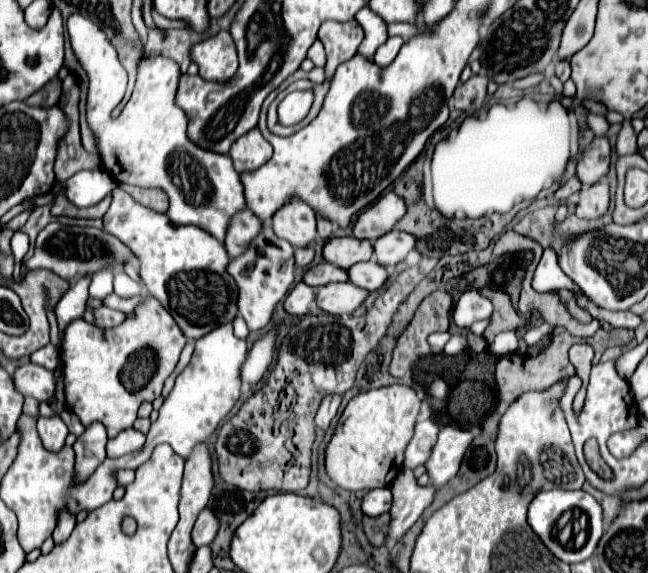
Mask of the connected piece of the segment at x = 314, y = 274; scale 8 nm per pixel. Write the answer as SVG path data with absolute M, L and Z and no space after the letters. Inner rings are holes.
M319 262L315 266L311 266L305 274L303 274L303 282L311 288L323 286L323 284L331 284L331 282L347 282L347 270L341 270L333 264L327 262Z

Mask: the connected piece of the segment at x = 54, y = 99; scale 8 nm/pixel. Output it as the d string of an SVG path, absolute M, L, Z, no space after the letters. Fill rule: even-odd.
M55 78L49 84L45 84L41 90L37 90L37 94L29 96L25 102L29 106L51 108L51 106L55 106L59 102L59 96L61 96L61 82L59 82L59 78Z

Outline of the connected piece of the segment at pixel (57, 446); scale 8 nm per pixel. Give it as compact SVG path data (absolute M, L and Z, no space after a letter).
M59 416L39 417L37 420L37 434L41 438L41 444L49 452L59 452L65 444L65 438L69 434L65 422Z

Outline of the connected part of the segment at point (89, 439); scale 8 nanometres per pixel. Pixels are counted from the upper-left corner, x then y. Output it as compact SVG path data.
M93 422L85 428L85 432L77 438L73 444L75 450L75 472L77 480L85 480L85 476L93 474L95 468L105 460L105 444L107 444L107 432L101 422Z

